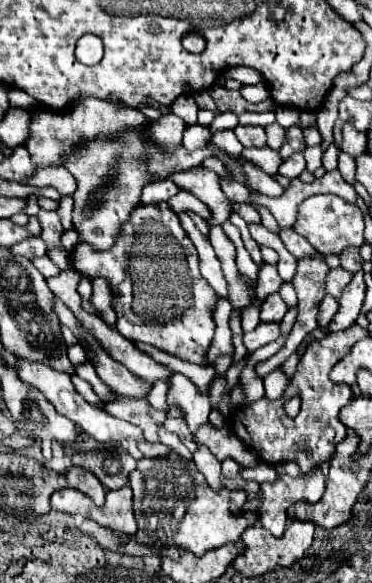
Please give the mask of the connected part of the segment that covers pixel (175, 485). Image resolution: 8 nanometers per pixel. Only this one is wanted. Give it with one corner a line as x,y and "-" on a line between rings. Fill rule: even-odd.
173,454
161,458
141,458
137,468
131,472
131,488
135,518
139,524
135,538
137,542
153,548
181,546
197,556
203,556
207,550
219,548
225,542
237,542
249,526
249,520
241,510
247,494
227,488
213,490
205,476
195,468
193,460
187,462

